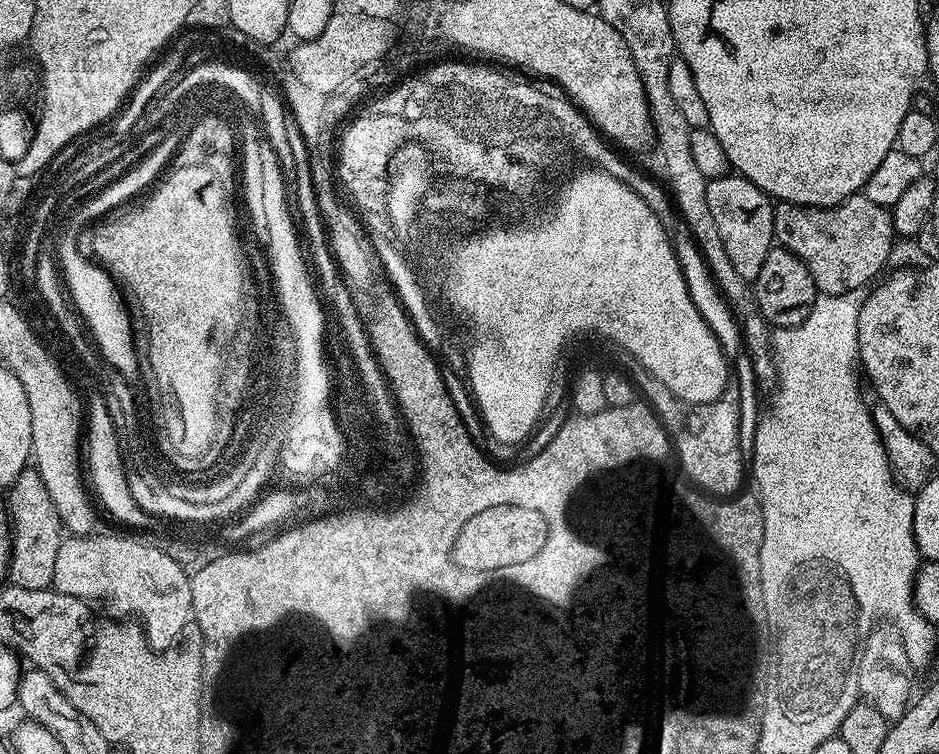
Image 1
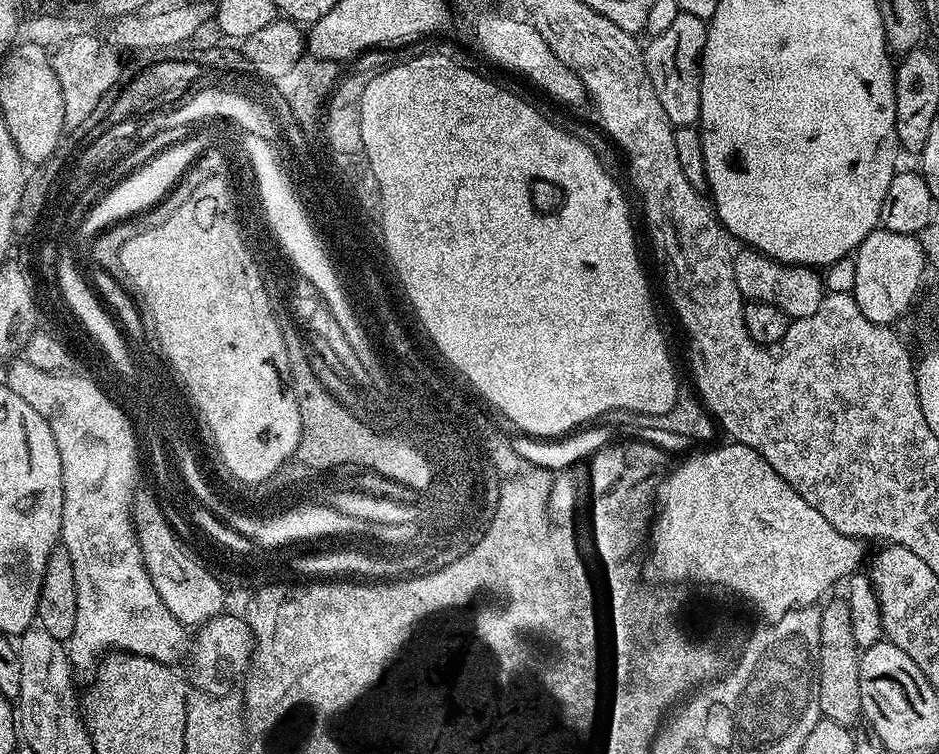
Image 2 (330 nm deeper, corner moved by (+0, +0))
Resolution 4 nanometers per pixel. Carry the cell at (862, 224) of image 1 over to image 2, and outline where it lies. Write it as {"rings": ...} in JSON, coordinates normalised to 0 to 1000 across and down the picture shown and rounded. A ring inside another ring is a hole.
{"rings":[[[796,326],[781,333],[782,374],[786,374],[786,385],[793,399],[806,398],[832,408],[843,424],[853,424],[871,406],[875,406],[880,383],[874,362],[867,355],[856,355],[852,350],[830,350],[816,337]]]}

